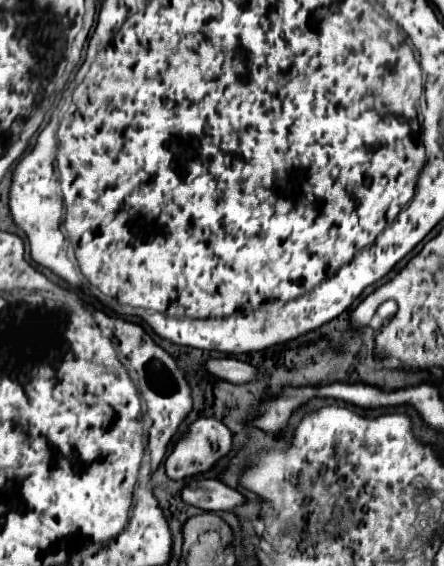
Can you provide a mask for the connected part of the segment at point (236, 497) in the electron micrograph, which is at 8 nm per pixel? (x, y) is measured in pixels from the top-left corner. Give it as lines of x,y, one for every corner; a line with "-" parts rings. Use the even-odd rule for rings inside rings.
192,480
180,490
180,498
196,508
202,508
206,512
216,510
234,510
244,502
242,494
228,488
220,480

